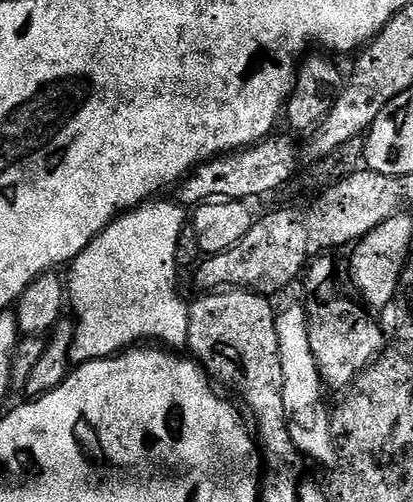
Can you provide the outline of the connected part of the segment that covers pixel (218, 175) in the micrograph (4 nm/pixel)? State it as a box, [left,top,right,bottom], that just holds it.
[180,134,299,208]

